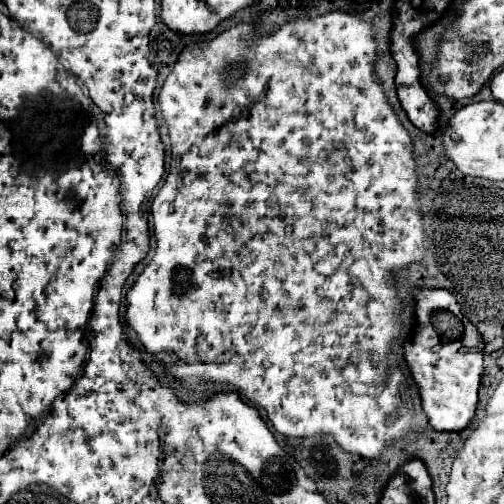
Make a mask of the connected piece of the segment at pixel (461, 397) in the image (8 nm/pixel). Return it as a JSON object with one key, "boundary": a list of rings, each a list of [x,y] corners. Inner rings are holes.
{"boundary":[[[423,289],[423,291],[417,291],[417,293],[415,293],[415,301],[417,301],[417,307],[415,307],[415,313],[417,313],[417,327],[415,327],[415,333],[413,333],[413,337],[411,337],[411,339],[409,339],[409,341],[407,341],[407,343],[405,343],[405,361],[407,361],[407,365],[409,365],[409,369],[411,369],[411,375],[413,375],[413,379],[415,379],[415,383],[417,383],[417,385],[419,385],[419,391],[421,391],[421,399],[423,399],[423,411],[425,411],[425,415],[427,415],[427,417],[429,417],[429,425],[431,425],[431,427],[433,427],[433,429],[437,429],[437,431],[463,431],[463,429],[465,429],[465,427],[469,427],[469,425],[471,425],[471,421],[473,421],[473,419],[475,419],[475,411],[477,411],[477,391],[479,391],[479,383],[481,383],[481,375],[483,375],[483,339],[479,339],[479,337],[481,337],[481,333],[479,333],[479,331],[477,331],[477,329],[475,329],[475,325],[473,325],[473,323],[471,323],[471,321],[469,321],[469,319],[467,319],[467,317],[465,317],[465,315],[463,315],[463,313],[461,313],[461,307],[459,307],[459,303],[457,303],[457,301],[455,301],[455,297],[453,297],[453,295],[451,295],[451,293],[449,293],[449,291],[445,291],[445,289]],[[461,337],[477,337],[477,339],[479,339],[479,341],[473,341],[473,343],[467,343],[467,345],[463,345],[463,343],[461,343],[461,347],[463,347],[463,351],[465,351],[465,353],[459,353],[459,341],[461,341]]]}

